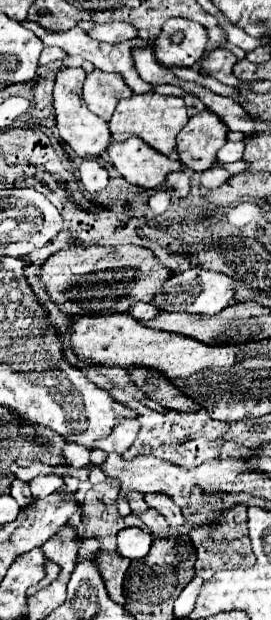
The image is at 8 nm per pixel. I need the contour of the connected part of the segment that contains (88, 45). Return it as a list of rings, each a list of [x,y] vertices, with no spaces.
[[[22,21],[22,25],[24,25],[26,29],[32,29],[32,31],[42,39],[44,45],[56,45],[56,47],[60,47],[64,53],[68,53],[68,55],[78,55],[78,57],[82,57],[84,61],[90,61],[96,69],[102,69],[102,71],[106,71],[106,73],[120,73],[120,75],[124,77],[126,85],[128,85],[134,93],[152,93],[152,85],[146,83],[146,81],[142,81],[140,75],[138,75],[138,71],[136,71],[136,67],[134,67],[134,61],[132,61],[132,55],[130,55],[130,47],[132,47],[132,45],[138,47],[153,47],[153,42],[144,41],[136,37],[123,43],[100,43],[100,41],[96,41],[96,39],[84,35],[86,31],[82,31],[82,29],[78,29],[78,27],[74,27],[74,29],[70,29],[70,31],[64,31],[64,33],[54,33],[54,31],[42,29],[38,23]]]

